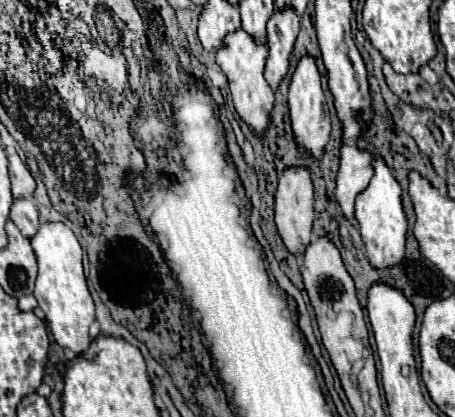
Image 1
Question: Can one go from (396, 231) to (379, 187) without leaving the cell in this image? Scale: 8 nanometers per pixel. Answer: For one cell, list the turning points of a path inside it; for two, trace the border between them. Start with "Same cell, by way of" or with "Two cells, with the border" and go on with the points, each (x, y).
Same cell, by way of (398, 229), (390, 221)

